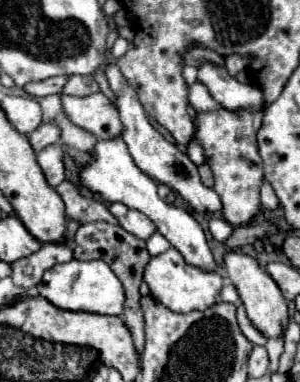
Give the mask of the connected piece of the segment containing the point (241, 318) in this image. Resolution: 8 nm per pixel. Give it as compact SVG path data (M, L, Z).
M237 303L237 321L239 321L239 327L241 327L241 333L253 343L253 345L265 345L267 343L267 337L263 337L253 325L251 325L251 321L247 319L247 315L245 315L245 309L243 309L243 305L241 303Z

